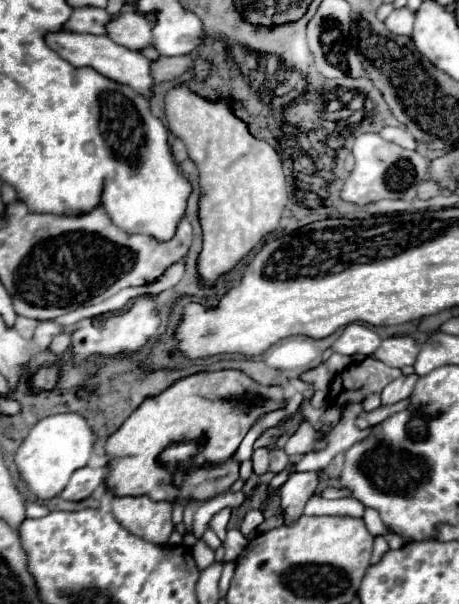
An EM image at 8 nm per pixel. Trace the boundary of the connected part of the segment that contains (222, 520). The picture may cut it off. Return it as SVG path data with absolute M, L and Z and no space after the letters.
M223 508L223 510L217 512L217 514L211 518L211 522L209 522L209 528L219 536L221 542L225 540L225 528L227 528L229 516L231 516L231 508Z

